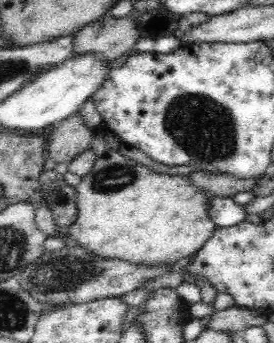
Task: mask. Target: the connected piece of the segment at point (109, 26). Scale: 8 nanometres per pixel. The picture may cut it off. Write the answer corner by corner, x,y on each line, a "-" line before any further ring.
106,16
73,34
70,57
91,53
98,59
116,60
130,52
138,37
136,21
129,16
117,20

